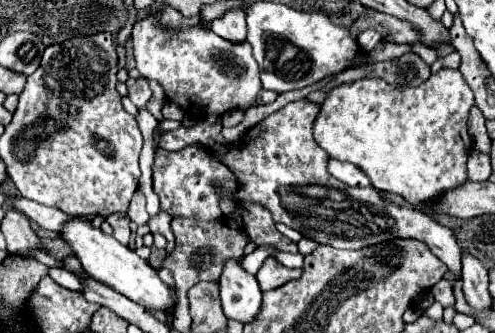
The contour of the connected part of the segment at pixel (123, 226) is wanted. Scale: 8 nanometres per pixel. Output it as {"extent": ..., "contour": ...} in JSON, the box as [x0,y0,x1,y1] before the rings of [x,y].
{"extent":[106,215,130,245],"contour":[[[110,215],[108,219],[106,219],[110,225],[112,225],[112,237],[114,239],[118,239],[122,245],[128,245],[128,239],[130,239],[130,227],[128,227],[128,223],[130,223],[130,219],[128,219],[128,215]]]}

